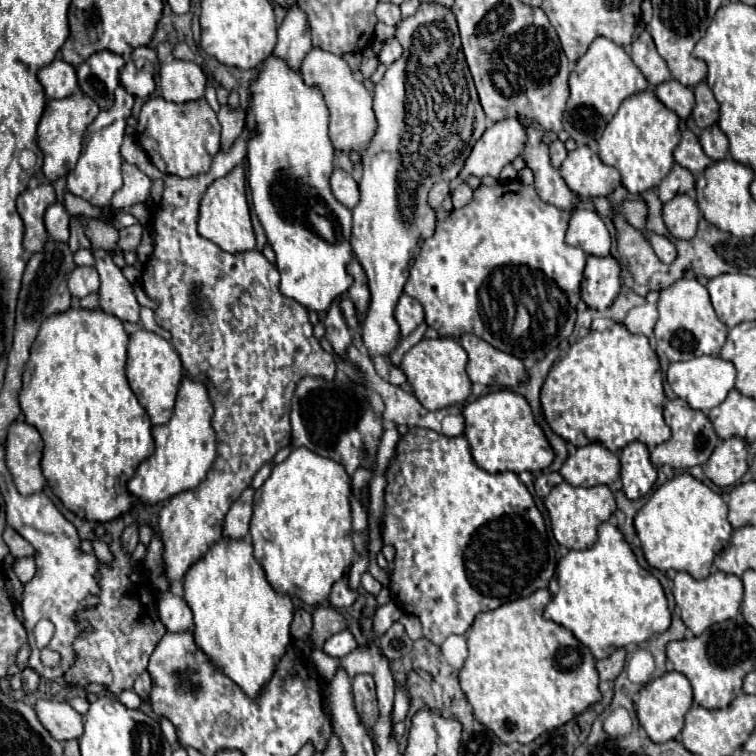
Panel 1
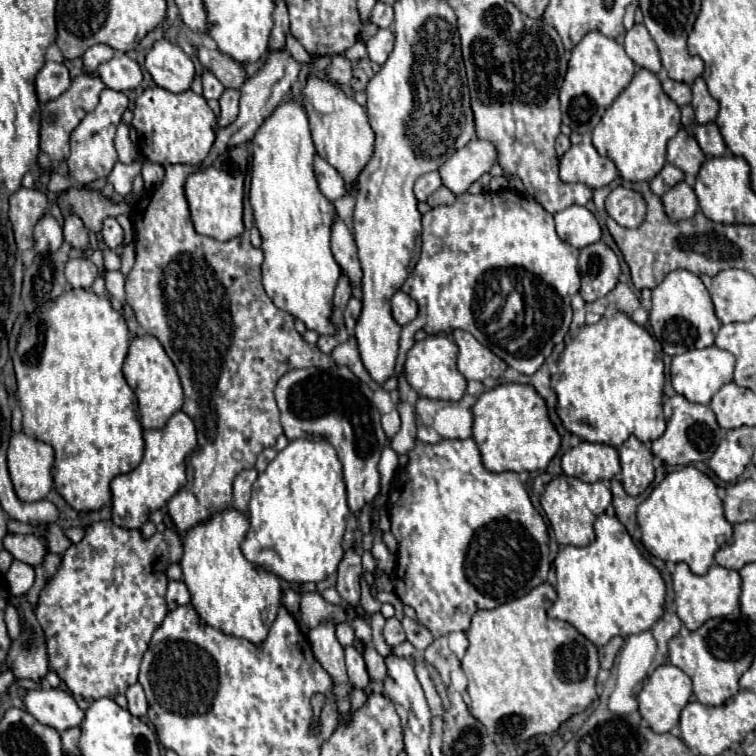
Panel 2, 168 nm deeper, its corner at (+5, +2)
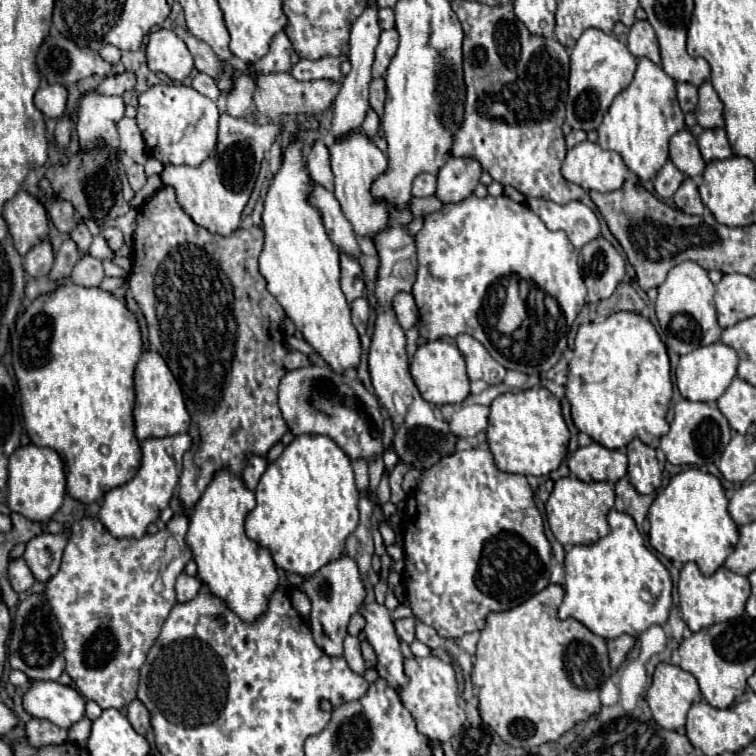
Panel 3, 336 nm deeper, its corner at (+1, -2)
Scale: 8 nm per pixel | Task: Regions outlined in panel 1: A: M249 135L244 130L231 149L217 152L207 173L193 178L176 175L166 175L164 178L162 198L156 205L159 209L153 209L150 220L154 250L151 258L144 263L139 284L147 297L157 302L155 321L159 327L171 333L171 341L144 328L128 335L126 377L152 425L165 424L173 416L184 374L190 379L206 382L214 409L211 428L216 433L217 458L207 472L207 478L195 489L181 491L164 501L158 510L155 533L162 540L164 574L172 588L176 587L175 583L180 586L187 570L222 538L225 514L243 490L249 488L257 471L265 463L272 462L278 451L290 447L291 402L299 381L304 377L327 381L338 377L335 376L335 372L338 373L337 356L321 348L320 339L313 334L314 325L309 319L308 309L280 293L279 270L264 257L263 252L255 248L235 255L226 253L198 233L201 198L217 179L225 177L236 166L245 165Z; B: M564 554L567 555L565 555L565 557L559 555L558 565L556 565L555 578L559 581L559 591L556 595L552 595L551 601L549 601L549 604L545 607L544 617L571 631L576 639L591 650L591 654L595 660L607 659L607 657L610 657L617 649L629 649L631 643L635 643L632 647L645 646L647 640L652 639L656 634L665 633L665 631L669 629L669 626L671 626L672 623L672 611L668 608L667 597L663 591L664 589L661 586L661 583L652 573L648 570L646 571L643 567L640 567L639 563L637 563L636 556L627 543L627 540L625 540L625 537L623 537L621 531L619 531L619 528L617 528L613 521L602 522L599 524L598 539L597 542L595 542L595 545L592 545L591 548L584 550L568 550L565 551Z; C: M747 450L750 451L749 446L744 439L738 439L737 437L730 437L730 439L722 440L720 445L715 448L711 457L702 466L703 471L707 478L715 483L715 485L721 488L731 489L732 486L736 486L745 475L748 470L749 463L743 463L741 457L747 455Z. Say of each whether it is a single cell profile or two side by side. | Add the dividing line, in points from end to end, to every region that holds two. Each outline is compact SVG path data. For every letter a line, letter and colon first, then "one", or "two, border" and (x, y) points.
A: two, border (170, 341), (170, 344), (180, 358), (184, 373)
B: one
C: one

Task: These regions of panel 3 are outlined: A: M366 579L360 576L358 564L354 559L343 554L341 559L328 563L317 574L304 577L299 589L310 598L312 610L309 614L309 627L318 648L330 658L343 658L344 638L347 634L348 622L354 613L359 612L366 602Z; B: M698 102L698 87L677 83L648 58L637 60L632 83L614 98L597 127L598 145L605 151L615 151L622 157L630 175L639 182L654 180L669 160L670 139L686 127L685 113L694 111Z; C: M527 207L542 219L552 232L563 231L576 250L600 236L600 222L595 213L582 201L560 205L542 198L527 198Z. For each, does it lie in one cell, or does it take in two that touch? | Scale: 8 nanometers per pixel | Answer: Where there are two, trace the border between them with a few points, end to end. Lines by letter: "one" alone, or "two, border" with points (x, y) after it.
A: one
B: two, border (676, 82), (676, 98), (684, 113)
C: one

